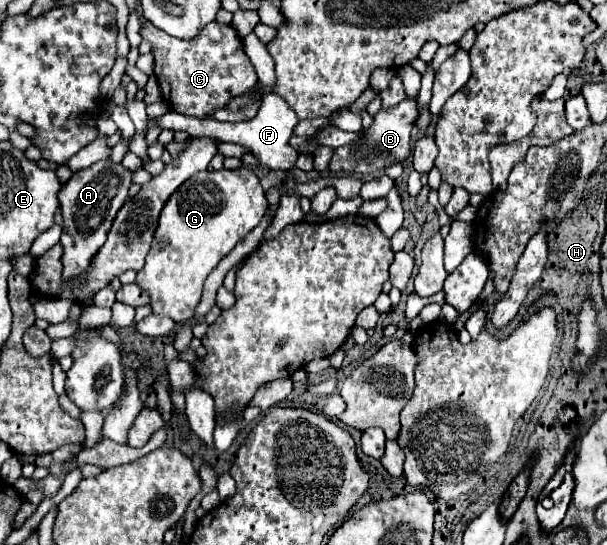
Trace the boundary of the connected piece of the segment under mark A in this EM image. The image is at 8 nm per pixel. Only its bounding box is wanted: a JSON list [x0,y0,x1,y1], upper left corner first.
[59,158,131,280]

